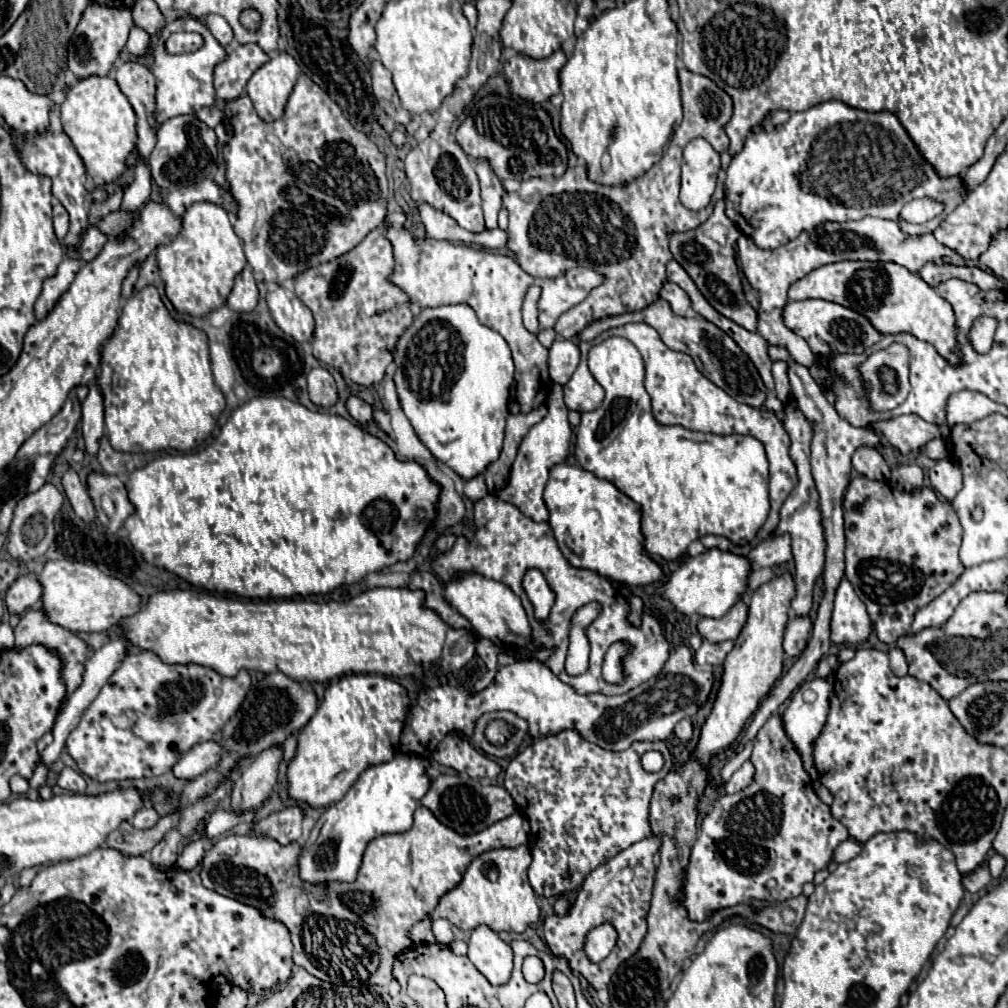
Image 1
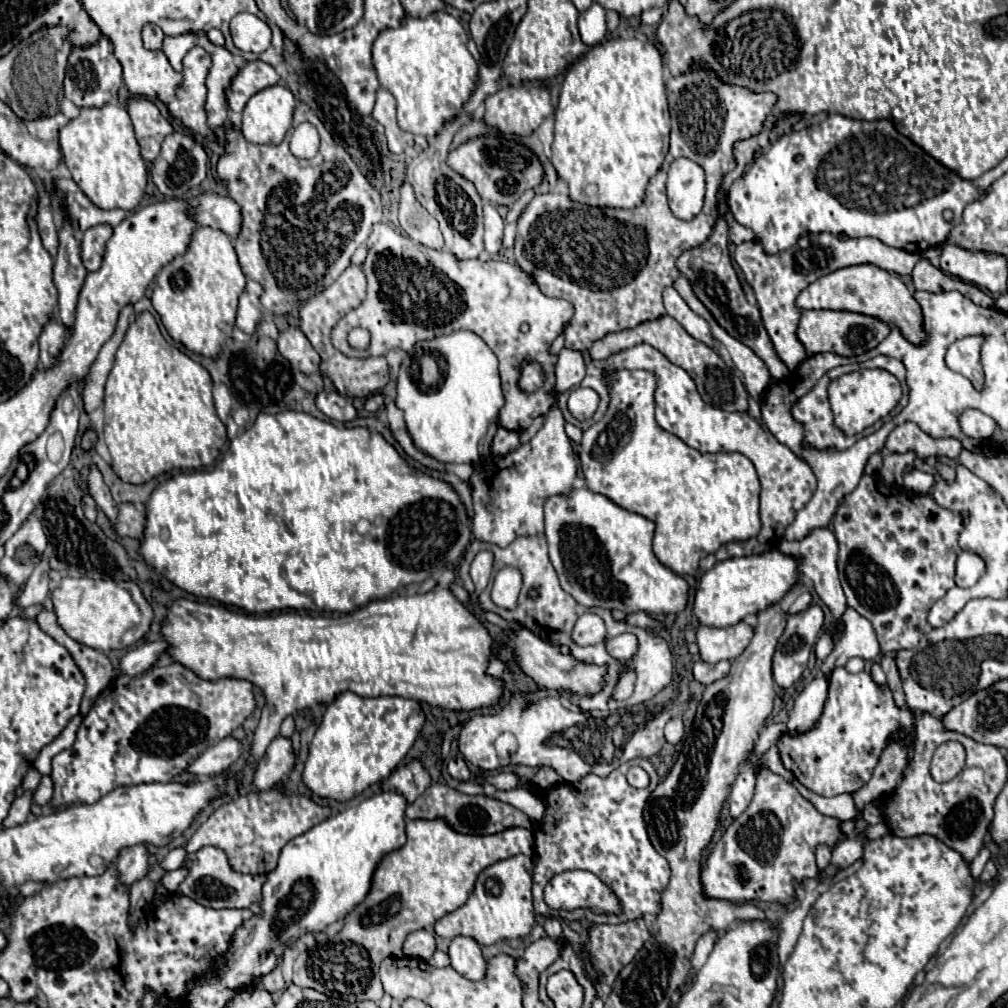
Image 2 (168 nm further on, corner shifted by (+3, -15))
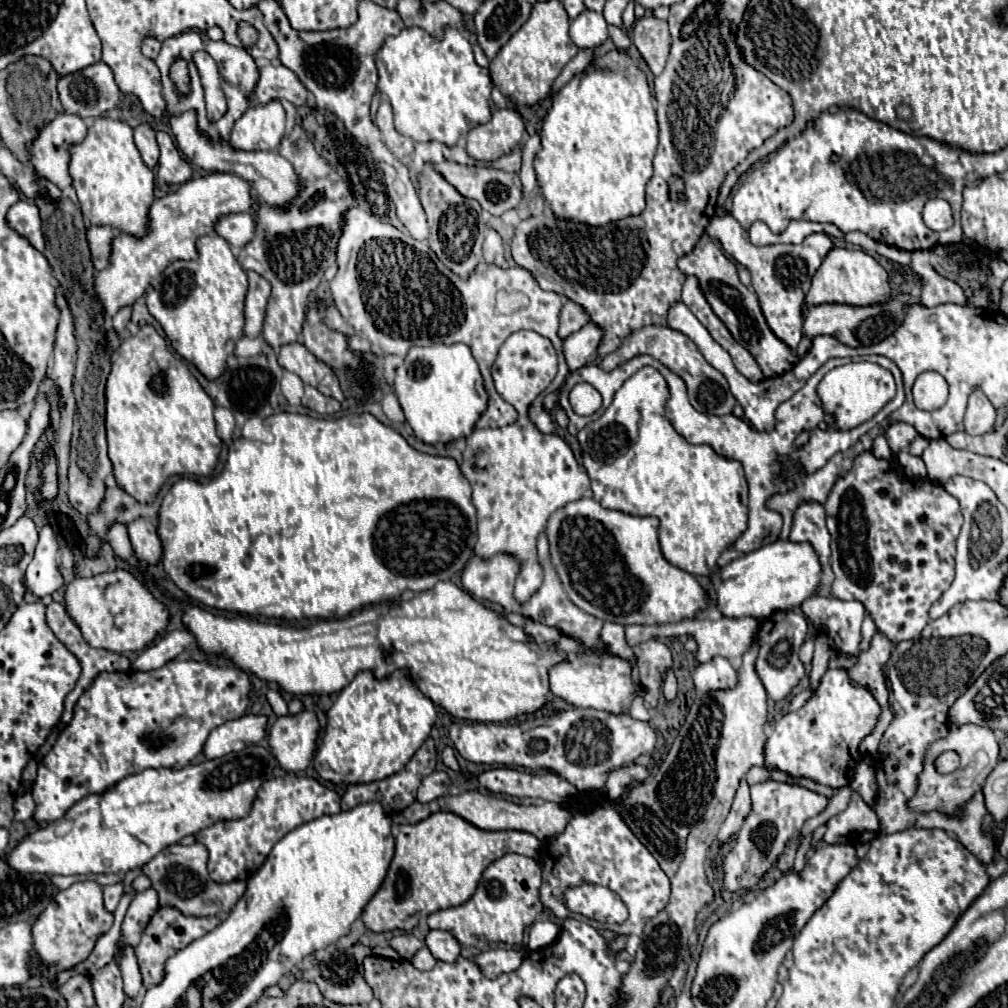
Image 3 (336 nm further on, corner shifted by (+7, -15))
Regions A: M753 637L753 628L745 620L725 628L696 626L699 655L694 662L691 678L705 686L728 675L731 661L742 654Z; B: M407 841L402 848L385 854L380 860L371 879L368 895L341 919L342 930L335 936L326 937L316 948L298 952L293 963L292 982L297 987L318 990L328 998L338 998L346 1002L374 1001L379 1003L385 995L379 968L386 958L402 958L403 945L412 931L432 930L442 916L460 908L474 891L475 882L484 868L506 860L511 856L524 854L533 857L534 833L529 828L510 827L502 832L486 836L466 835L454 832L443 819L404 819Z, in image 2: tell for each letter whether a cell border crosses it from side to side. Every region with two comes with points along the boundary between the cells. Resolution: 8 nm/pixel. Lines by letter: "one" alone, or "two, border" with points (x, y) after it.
A: two, border (697, 658), (701, 658), (709, 663), (714, 663), (721, 659), (730, 661)
B: one

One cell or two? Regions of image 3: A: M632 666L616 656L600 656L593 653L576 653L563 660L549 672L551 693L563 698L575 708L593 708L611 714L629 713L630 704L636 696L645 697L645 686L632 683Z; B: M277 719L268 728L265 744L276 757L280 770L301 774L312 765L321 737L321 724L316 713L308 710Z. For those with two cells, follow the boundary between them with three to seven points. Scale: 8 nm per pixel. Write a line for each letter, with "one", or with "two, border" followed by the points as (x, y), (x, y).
A: one
B: one

